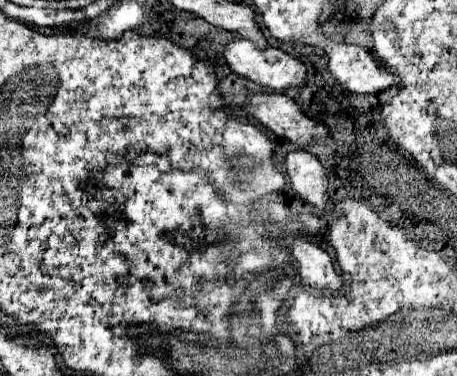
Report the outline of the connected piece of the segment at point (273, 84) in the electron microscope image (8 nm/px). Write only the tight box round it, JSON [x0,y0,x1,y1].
[223,37,305,91]

